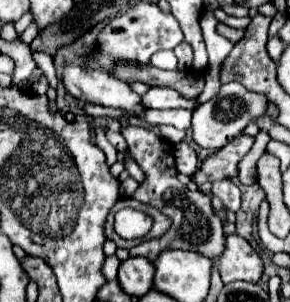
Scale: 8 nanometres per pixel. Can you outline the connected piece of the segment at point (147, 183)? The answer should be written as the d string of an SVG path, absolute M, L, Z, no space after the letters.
M135 125L125 127L123 137L127 139L129 155L145 171L145 181L139 185L139 189L133 193L133 197L143 204L157 207L163 215L167 215L171 219L171 227L167 229L165 235L151 239L151 241L143 241L137 247L129 249L129 253L133 257L141 255L141 257L155 261L159 257L159 253L165 249L183 249L183 251L197 251L201 255L207 255L209 259L219 259L225 251L223 223L215 215L209 195L205 195L201 191L189 191L185 185L179 183L172 145L153 134L151 130L145 127L135 127Z

